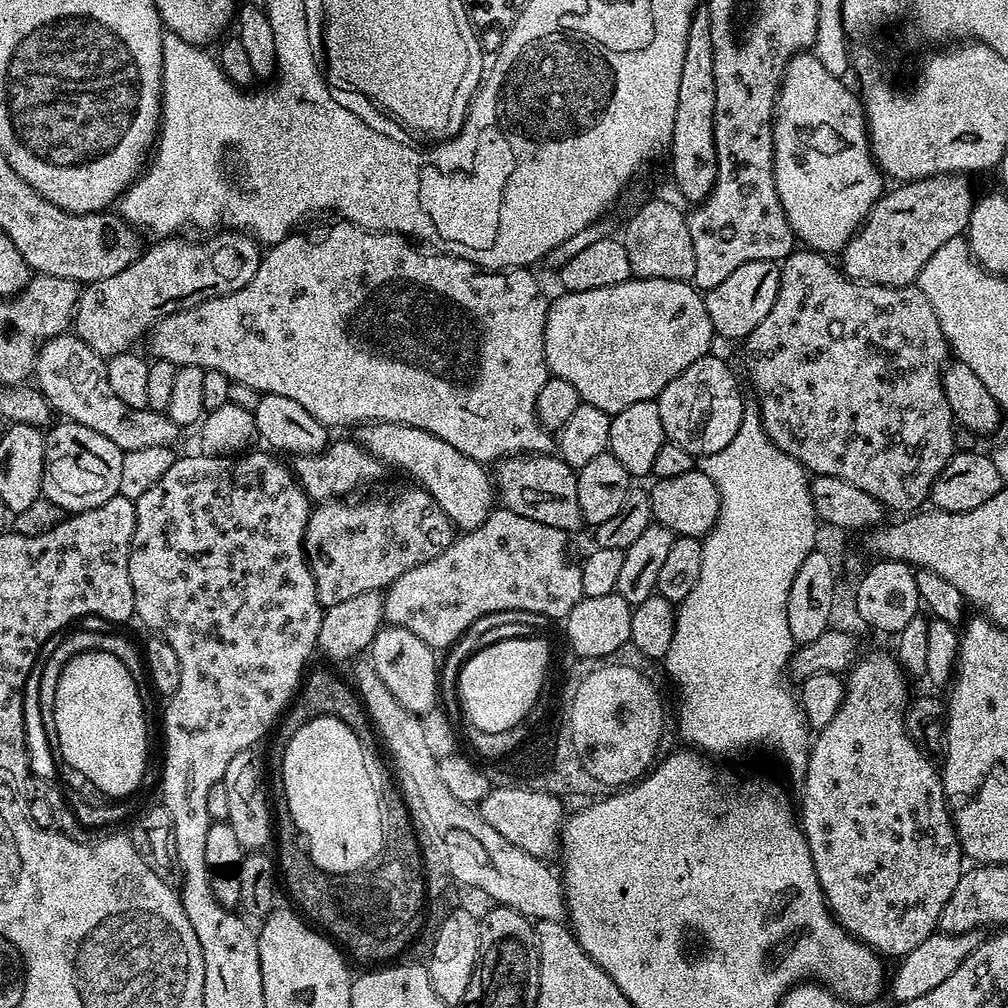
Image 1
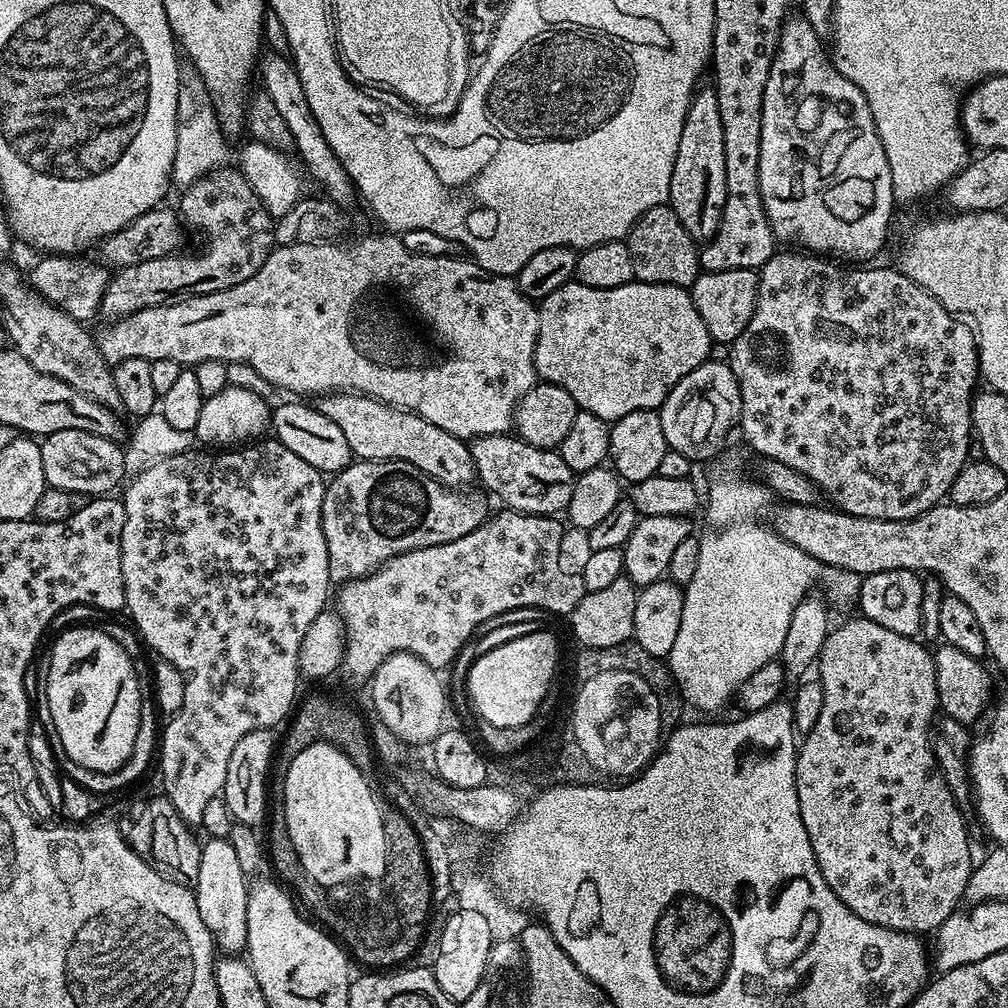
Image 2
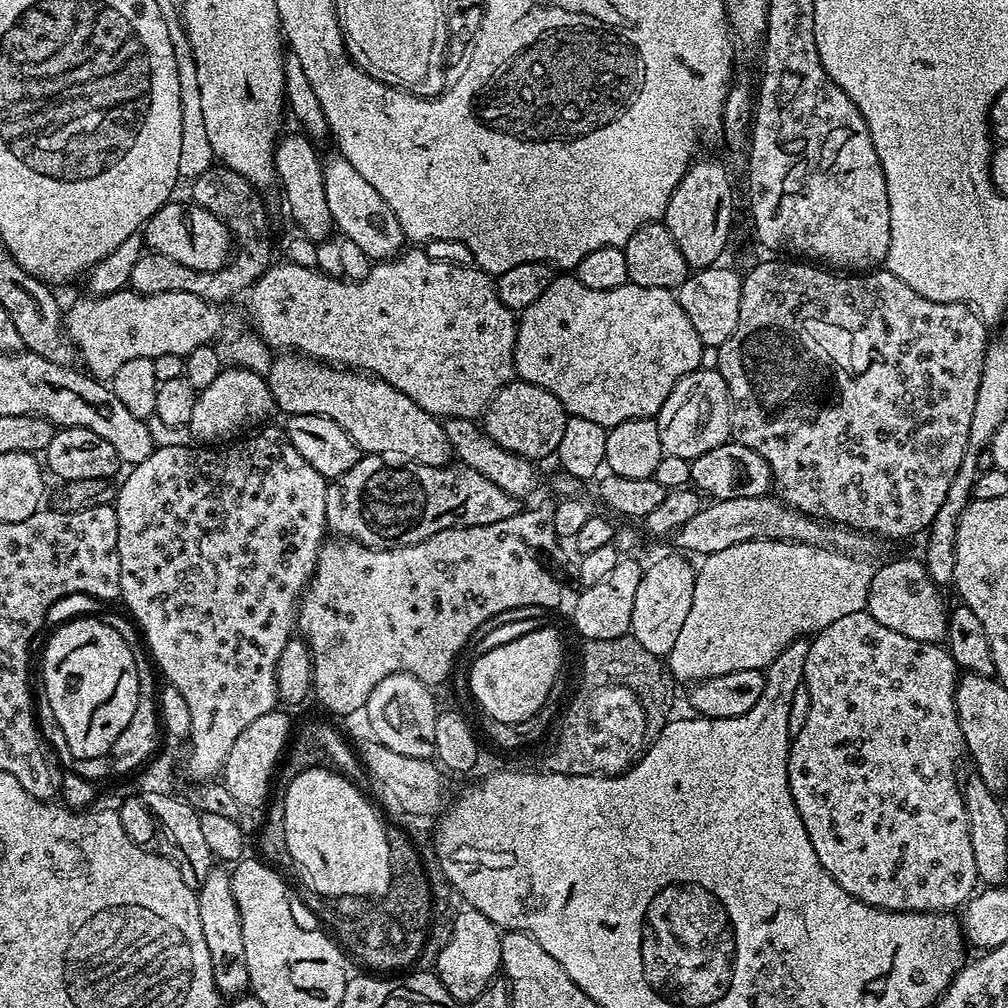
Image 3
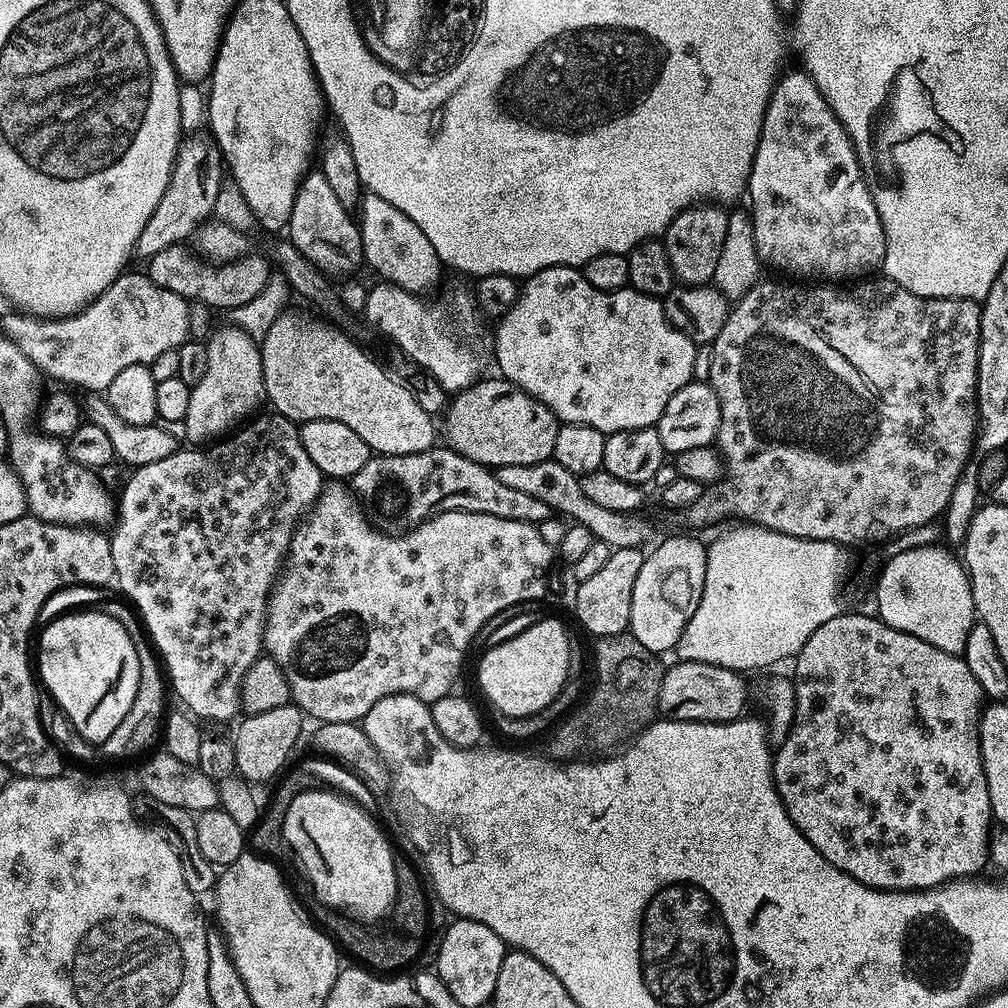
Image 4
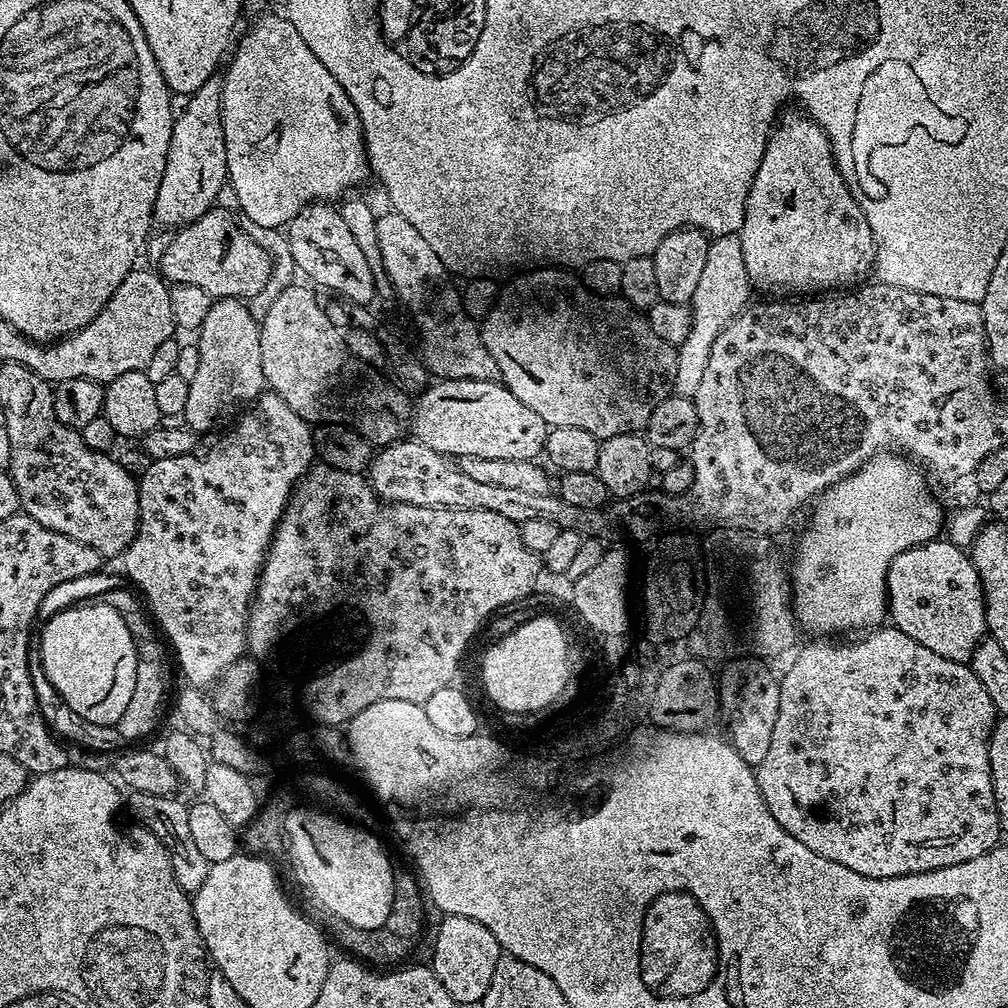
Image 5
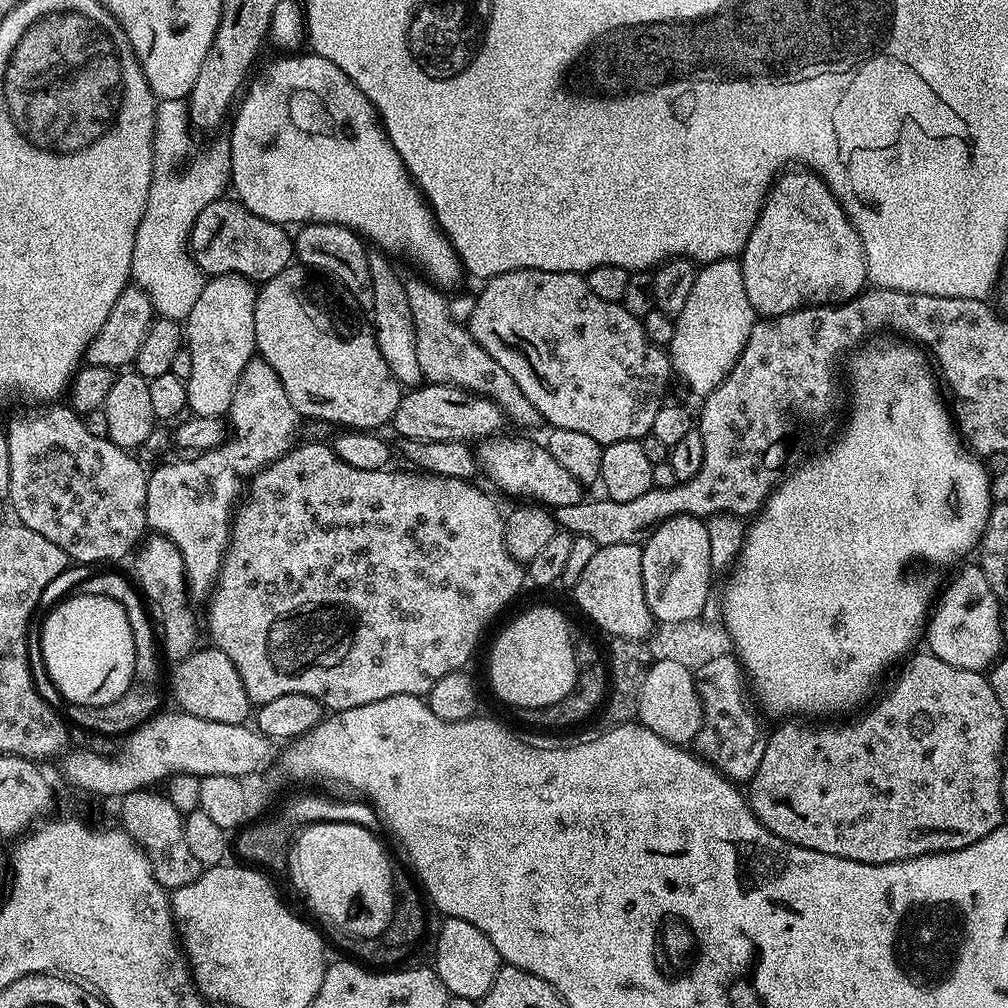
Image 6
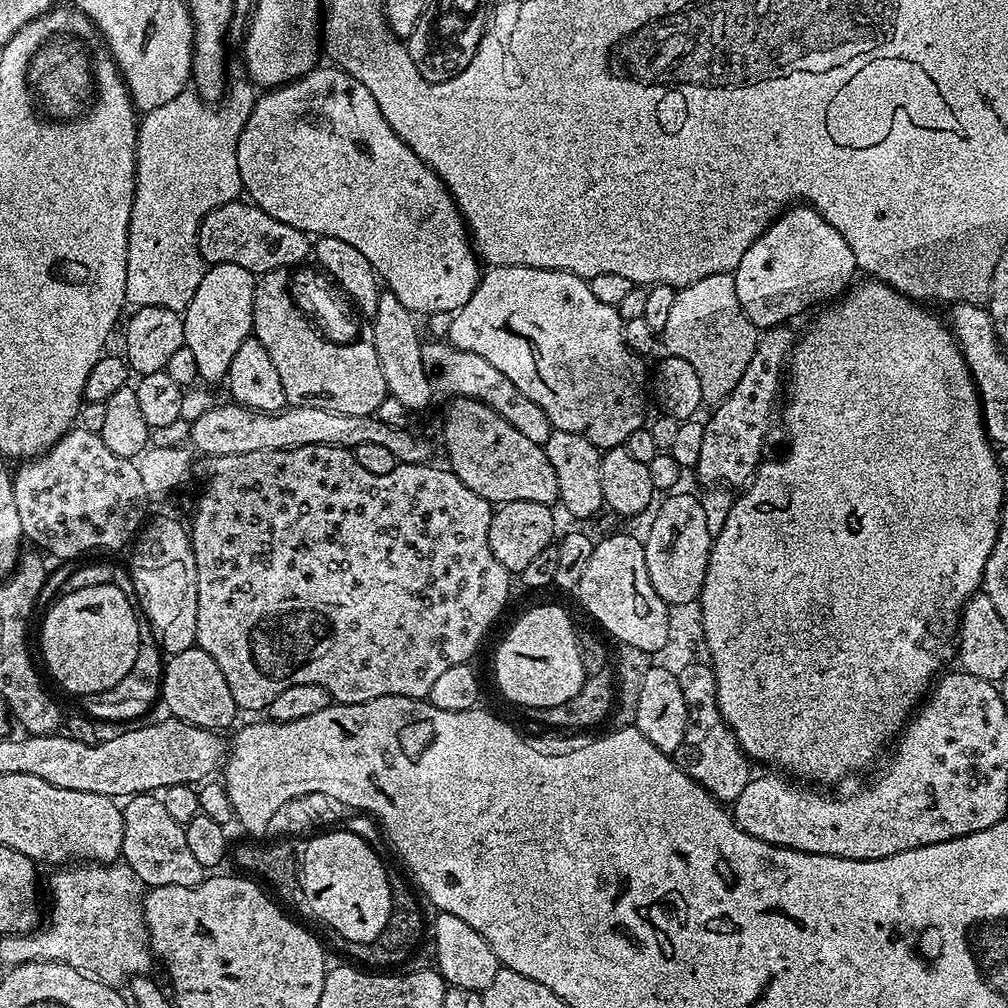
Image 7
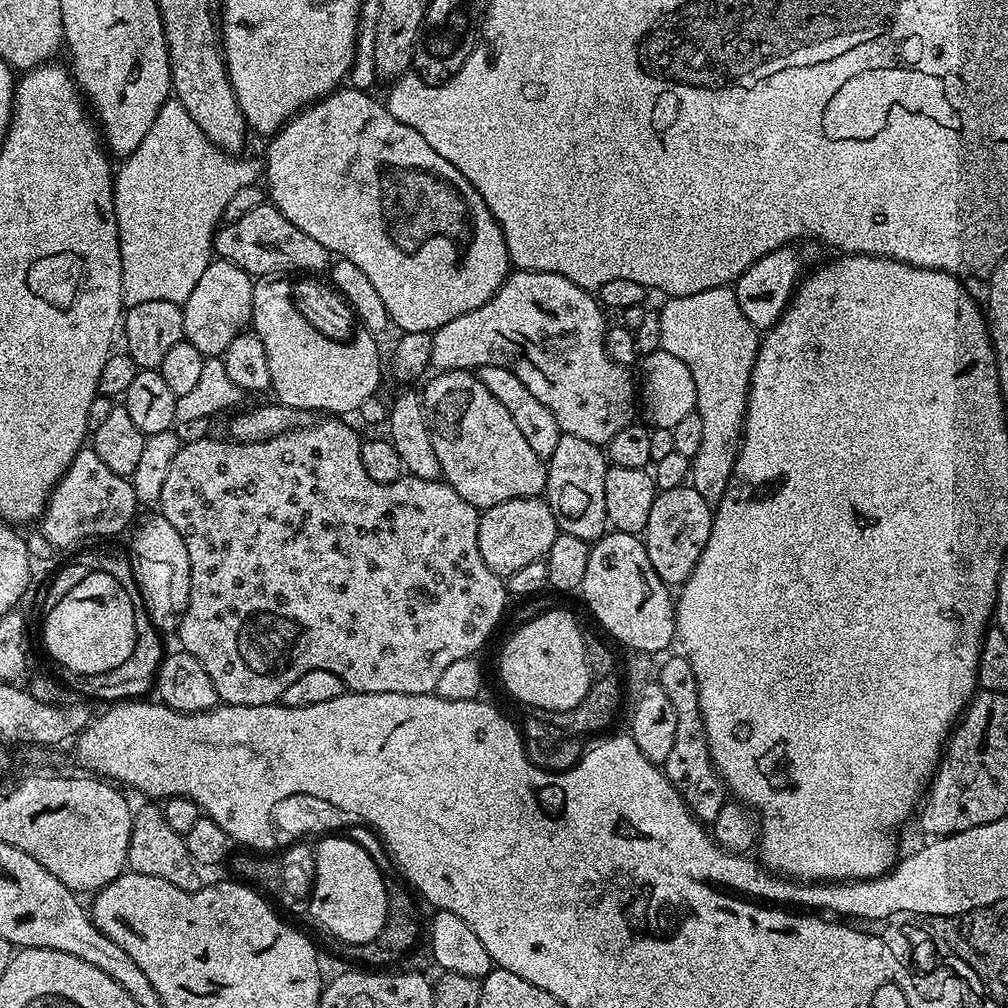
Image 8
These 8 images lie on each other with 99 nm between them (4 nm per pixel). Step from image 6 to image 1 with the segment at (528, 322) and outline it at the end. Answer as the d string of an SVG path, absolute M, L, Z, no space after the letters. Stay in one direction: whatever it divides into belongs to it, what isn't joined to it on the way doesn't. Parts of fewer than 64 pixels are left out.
M633 278L618 286L602 286L602 290L561 291L559 295L557 300L553 299L548 305L548 317L544 331L544 361L548 363L548 371L552 376L570 382L570 386L574 386L574 390L578 390L583 403L598 406L598 410L606 410L610 414L626 410L626 406L634 406L634 402L646 402L659 398L662 390L666 390L666 386L670 386L670 382L674 382L674 378L678 378L678 374L682 374L682 370L686 370L686 366L698 362L698 358L709 355L711 348L708 347L711 346L712 340L714 341L710 314L706 314L703 295L691 283L683 280Z

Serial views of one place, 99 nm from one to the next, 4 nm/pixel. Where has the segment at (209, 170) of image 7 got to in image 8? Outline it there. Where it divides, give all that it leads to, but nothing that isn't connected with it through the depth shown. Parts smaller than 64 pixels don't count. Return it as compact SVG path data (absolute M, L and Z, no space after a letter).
M169 98L161 106L158 118L154 118L150 130L146 130L146 138L142 138L138 150L134 150L130 155L123 157L121 164L124 165L121 168L119 165L115 169L112 182L114 214L118 222L118 238L120 239L120 253L122 254L122 294L125 305L131 306L138 302L158 302L159 300L183 305L184 301L190 298L190 290L194 290L194 286L198 286L198 278L202 278L202 270L206 270L206 266L212 263L214 259L214 237L216 229L221 223L220 215L231 206L232 199L239 194L240 188L254 183L256 172L258 176L258 164L256 168L254 161L240 159L244 158L237 158L235 155L221 152L219 148L216 148L214 142L210 142L206 138L206 134L202 134L202 130L198 130L198 122L194 122L194 118L190 118L190 114L186 114L186 110L181 106L179 100Z

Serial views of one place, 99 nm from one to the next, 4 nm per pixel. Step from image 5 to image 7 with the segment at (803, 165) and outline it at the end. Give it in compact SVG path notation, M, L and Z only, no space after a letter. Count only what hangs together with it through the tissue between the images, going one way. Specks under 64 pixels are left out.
M796 207L781 211L780 217L773 220L772 225L766 228L761 236L756 237L753 244L749 244L746 254L742 254L738 266L734 269L734 286L738 290L738 302L742 302L746 318L750 318L750 322L758 330L787 325L791 316L796 316L807 308L815 309L817 306L835 301L843 296L857 279L855 276L856 272L858 273L858 261L852 245L846 242L842 234L838 234L834 226L830 226L826 218L822 218L817 208Z

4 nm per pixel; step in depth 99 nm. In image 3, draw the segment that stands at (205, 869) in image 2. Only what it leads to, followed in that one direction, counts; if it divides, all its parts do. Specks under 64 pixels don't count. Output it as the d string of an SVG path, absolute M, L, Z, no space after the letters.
M213 867L206 882L202 882L202 886L198 889L200 913L202 914L202 935L206 938L206 950L210 950L210 966L214 972L216 988L224 998L239 998L249 991L246 952L242 946L242 926L240 925L238 906L234 902L232 893L232 878L227 871L223 872L220 868L223 867Z

